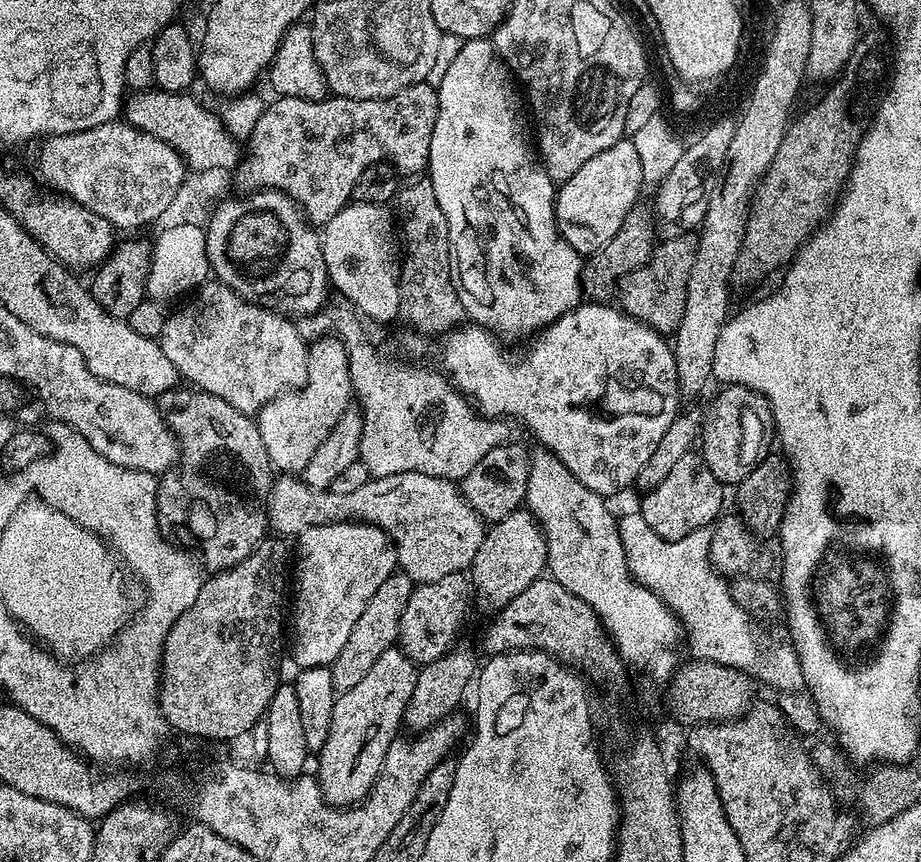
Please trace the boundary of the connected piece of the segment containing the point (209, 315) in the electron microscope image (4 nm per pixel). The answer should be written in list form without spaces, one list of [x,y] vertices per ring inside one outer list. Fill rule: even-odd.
[[[205,282],[187,301],[185,308],[169,315],[159,336],[162,354],[174,362],[177,373],[199,391],[209,392],[234,406],[240,412],[259,413],[275,396],[301,388],[308,381],[308,349],[293,321],[279,312],[271,312],[242,299],[234,290],[219,282]]]

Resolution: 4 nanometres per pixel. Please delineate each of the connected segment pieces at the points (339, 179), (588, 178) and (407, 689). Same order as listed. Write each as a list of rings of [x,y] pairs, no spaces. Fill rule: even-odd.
[[[427,82],[406,86],[406,90],[398,90],[398,94],[381,100],[329,95],[323,100],[282,96],[273,101],[265,107],[246,139],[246,151],[234,169],[236,184],[244,194],[271,190],[289,196],[313,226],[330,222],[338,210],[346,207],[352,200],[354,182],[358,182],[358,174],[366,166],[387,160],[401,174],[420,174],[428,167],[430,134],[434,134],[434,122],[438,118],[438,91]]]
[[[622,138],[614,146],[602,150],[602,154],[594,154],[594,158],[590,158],[590,162],[586,162],[586,166],[578,170],[578,174],[559,185],[556,194],[556,229],[560,231],[560,237],[570,242],[570,246],[574,246],[581,257],[590,257],[599,248],[604,248],[614,234],[618,233],[627,214],[641,199],[640,187],[645,187],[645,184],[641,159],[636,144],[631,139]]]
[[[393,646],[381,654],[374,667],[358,682],[358,686],[339,693],[333,702],[333,717],[330,719],[330,730],[326,737],[325,745],[318,752],[320,765],[314,769],[320,781],[320,789],[326,802],[334,808],[346,808],[360,803],[368,797],[368,792],[374,782],[380,777],[382,762],[386,758],[386,750],[398,739],[404,723],[406,702],[410,702],[410,694],[414,694],[414,682],[418,665],[399,647]]]

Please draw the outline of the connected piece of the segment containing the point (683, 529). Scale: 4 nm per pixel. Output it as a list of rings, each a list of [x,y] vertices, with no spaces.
[[[690,451],[678,458],[674,470],[670,470],[670,475],[663,482],[658,482],[654,490],[643,493],[644,501],[638,505],[638,511],[642,518],[646,518],[646,526],[650,526],[654,534],[667,540],[677,540],[686,538],[686,534],[699,528],[715,525],[722,512],[720,507],[724,504],[724,492],[725,485],[718,478],[714,478],[703,455]]]

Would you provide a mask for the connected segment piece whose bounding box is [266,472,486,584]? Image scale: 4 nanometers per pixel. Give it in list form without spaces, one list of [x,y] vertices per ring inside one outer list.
[[[417,472],[370,478],[366,486],[350,494],[334,494],[327,488],[312,488],[295,475],[284,474],[273,483],[272,490],[266,497],[266,511],[271,531],[284,538],[299,537],[301,532],[310,530],[310,526],[345,522],[373,524],[392,539],[392,543],[396,545],[399,571],[407,574],[416,584],[438,582],[438,578],[446,578],[446,574],[455,572],[467,573],[474,562],[474,554],[478,554],[478,546],[482,546],[482,538],[486,531],[485,521],[468,505],[464,495],[460,493],[457,481],[434,478],[430,474]]]

